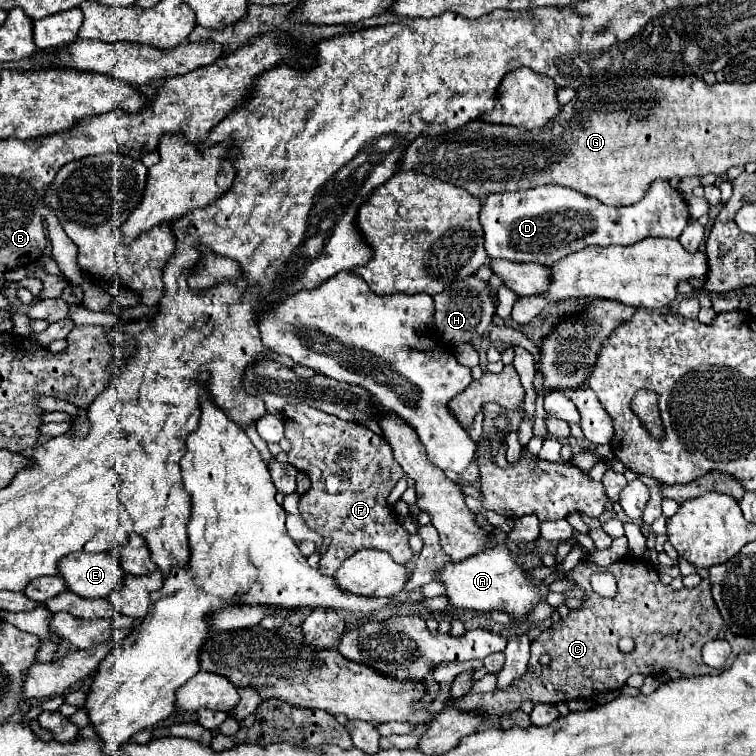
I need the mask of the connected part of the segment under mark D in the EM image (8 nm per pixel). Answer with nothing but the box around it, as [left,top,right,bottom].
[479,182,689,266]

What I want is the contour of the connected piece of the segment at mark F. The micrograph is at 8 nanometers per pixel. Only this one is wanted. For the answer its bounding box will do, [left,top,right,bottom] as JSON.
[283,404,413,576]

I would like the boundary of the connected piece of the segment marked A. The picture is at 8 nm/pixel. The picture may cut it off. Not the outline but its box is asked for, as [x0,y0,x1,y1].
[437,534,547,620]

